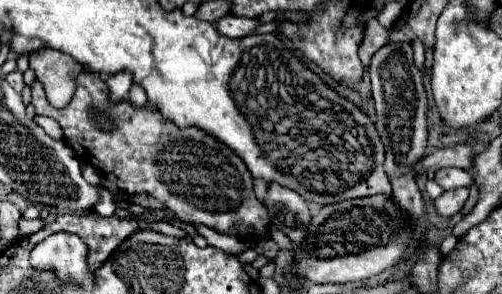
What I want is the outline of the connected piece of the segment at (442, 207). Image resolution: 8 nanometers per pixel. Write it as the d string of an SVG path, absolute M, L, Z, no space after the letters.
M454 189L454 191L444 191L436 201L436 213L442 217L452 217L456 213L460 213L460 209L464 207L468 199L468 189Z

